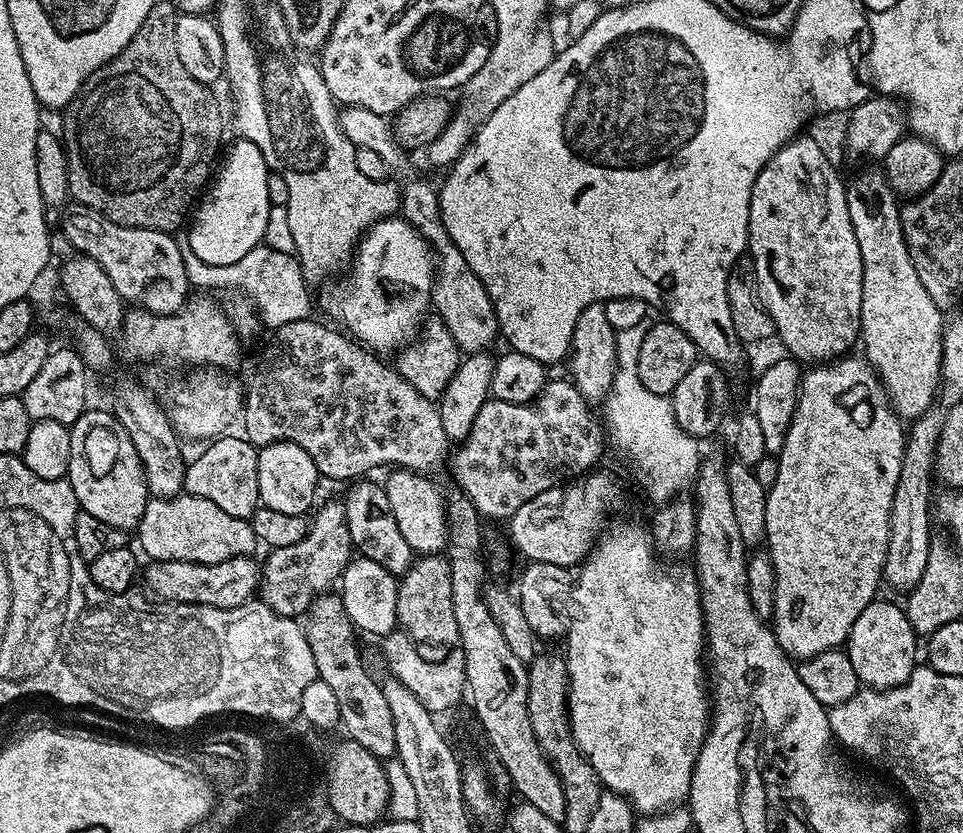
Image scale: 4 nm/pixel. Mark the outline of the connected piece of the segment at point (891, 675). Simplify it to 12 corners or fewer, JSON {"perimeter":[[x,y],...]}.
{"perimeter":[[877,598],[846,641],[866,688],[901,688],[918,667],[907,611]]}

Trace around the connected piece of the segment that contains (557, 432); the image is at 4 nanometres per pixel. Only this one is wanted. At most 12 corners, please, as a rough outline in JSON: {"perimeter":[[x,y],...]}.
{"perimeter":[[571,379],[485,400],[455,487],[500,522],[597,467],[605,429]]}

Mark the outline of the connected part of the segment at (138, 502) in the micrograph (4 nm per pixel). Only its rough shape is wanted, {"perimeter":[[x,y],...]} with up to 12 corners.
{"perimeter":[[111,411],[70,425],[83,511],[136,530],[148,483]]}

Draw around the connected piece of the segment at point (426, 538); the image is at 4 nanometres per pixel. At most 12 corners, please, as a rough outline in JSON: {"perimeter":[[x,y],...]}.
{"perimeter":[[392,470],[382,487],[402,538],[445,551],[446,496],[427,475]]}

